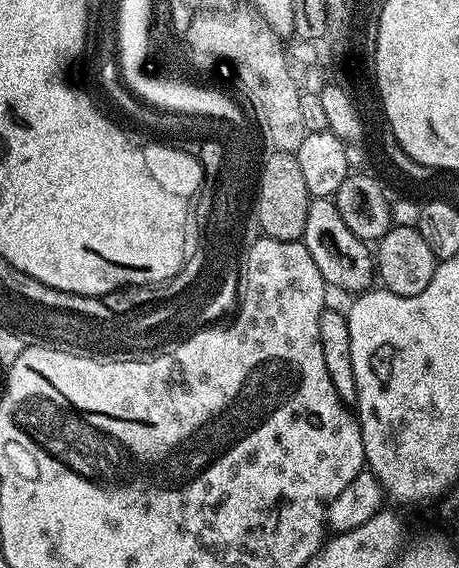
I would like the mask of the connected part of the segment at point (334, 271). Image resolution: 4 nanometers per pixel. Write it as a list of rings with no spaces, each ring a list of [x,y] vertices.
[[[312,199],[306,210],[306,230],[302,242],[306,250],[310,250],[310,258],[314,258],[314,266],[318,266],[325,285],[332,287],[333,284],[344,292],[352,292],[351,294],[367,292],[373,287],[373,249],[347,229],[346,223],[336,209],[335,199]]]

